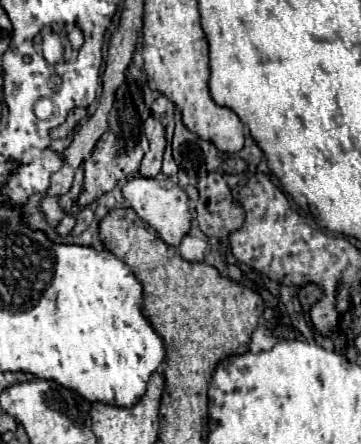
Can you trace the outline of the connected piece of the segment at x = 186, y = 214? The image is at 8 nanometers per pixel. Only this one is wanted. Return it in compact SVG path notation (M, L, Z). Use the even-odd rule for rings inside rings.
M134 177L124 185L122 193L124 193L124 199L128 201L128 205L160 235L160 239L166 245L174 245L174 247L180 245L182 237L190 229L192 215L190 215L190 209L188 209L188 195L178 183L174 183L170 179Z

